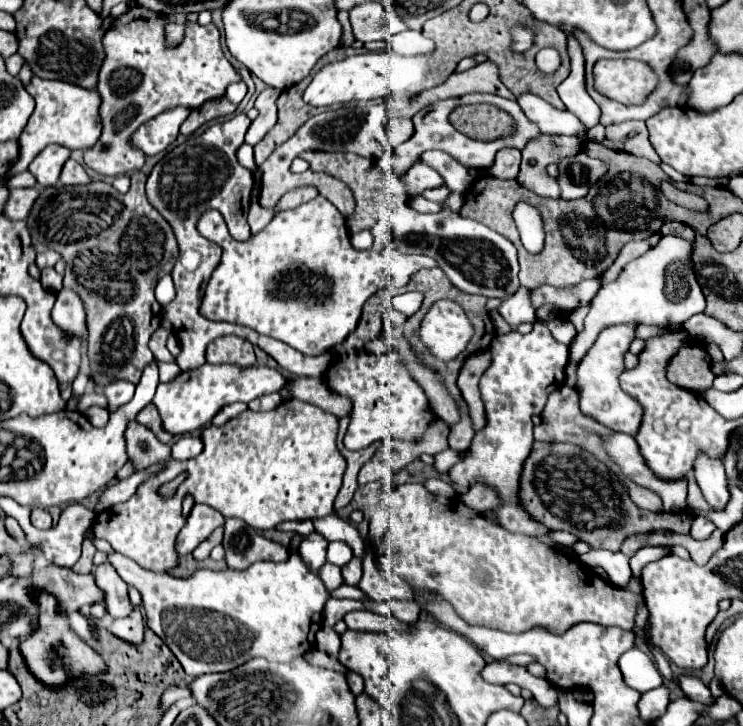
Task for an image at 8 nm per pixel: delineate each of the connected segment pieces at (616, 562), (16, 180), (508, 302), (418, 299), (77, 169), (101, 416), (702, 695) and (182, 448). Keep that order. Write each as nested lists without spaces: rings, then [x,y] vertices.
[[[592,550],[588,554],[578,556],[584,564],[588,564],[590,568],[604,568],[604,572],[608,574],[612,584],[618,586],[628,586],[630,578],[632,578],[632,570],[630,564],[622,552],[610,552],[610,550]]]
[[[24,170],[24,172],[14,174],[12,178],[8,176],[6,186],[8,186],[8,190],[12,190],[12,188],[30,188],[30,186],[38,186],[38,182],[36,182],[36,178],[28,170]]]
[[[520,286],[516,294],[512,294],[510,298],[502,300],[498,312],[504,316],[504,320],[516,328],[518,324],[522,322],[536,322],[536,308],[532,306],[532,300],[530,300],[530,288],[526,286]]]
[[[406,292],[394,298],[394,308],[406,316],[412,316],[414,312],[418,312],[420,304],[422,304],[422,292]]]
[[[72,158],[68,160],[68,164],[62,168],[62,174],[60,174],[60,182],[64,186],[74,186],[74,184],[88,184],[90,182],[90,176],[86,174],[86,170],[74,162]]]
[[[90,406],[88,410],[84,410],[84,416],[94,424],[94,426],[106,426],[108,422],[108,412],[102,406]]]
[[[678,676],[678,684],[680,684],[682,692],[686,696],[690,696],[692,700],[702,702],[702,704],[710,704],[712,702],[712,694],[710,694],[708,686],[698,676]]]
[[[186,435],[180,438],[171,447],[171,455],[177,460],[187,460],[200,454],[203,443],[200,438]]]

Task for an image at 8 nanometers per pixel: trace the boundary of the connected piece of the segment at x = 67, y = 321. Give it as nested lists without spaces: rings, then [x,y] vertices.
[[[62,288],[58,292],[56,304],[52,308],[52,320],[56,320],[58,328],[66,332],[68,336],[78,336],[82,342],[86,342],[86,310],[80,300],[80,296],[68,288]]]

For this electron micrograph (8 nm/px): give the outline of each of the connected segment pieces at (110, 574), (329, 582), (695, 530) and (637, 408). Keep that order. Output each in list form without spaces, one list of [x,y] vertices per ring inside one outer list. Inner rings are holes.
[[[110,562],[98,564],[94,568],[96,586],[104,592],[104,604],[112,618],[124,618],[132,612],[132,604],[128,600],[128,584],[118,576]]]
[[[326,562],[326,564],[318,570],[318,578],[324,582],[324,586],[326,586],[326,590],[328,590],[330,594],[332,594],[338,586],[344,584],[342,574],[340,574],[340,568],[334,566],[334,564],[330,564],[330,562]]]
[[[696,516],[690,534],[692,534],[696,540],[704,540],[704,538],[708,538],[714,530],[716,530],[716,526],[714,526],[708,518],[704,518],[704,516]]]
[[[630,322],[630,324],[618,324],[602,330],[594,346],[580,360],[575,385],[576,390],[580,392],[580,410],[586,416],[596,418],[600,424],[606,424],[616,432],[624,432],[632,436],[640,428],[642,406],[620,388],[618,376],[624,372],[624,354],[628,352],[632,340],[636,338],[636,328],[638,328],[638,322]]]

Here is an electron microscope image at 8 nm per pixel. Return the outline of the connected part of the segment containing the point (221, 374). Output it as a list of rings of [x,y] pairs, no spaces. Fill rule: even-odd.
[[[204,364],[196,370],[180,372],[174,380],[166,384],[158,384],[154,406],[162,418],[162,426],[168,434],[188,434],[198,428],[202,428],[206,422],[212,420],[212,416],[226,404],[232,402],[250,402],[258,396],[266,396],[272,392],[278,392],[286,384],[286,378],[268,366],[250,366],[240,368],[232,364]]]

